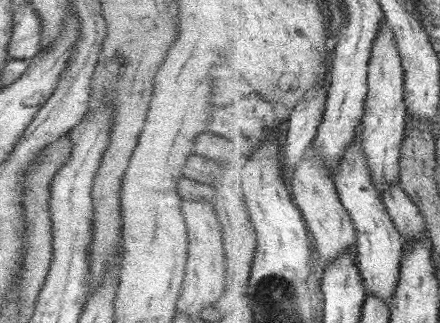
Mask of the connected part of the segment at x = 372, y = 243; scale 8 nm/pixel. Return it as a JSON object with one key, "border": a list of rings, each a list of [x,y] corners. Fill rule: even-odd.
{"border":[[[357,135],[357,139],[348,145],[348,150],[344,151],[340,168],[332,178],[336,182],[341,203],[344,203],[345,209],[352,216],[354,226],[357,228],[357,263],[364,277],[367,293],[369,295],[373,292],[377,297],[389,302],[393,294],[396,294],[396,287],[401,279],[400,269],[406,245],[404,237],[384,204],[381,192],[376,188],[372,174],[369,160],[361,145],[361,136]]]}

